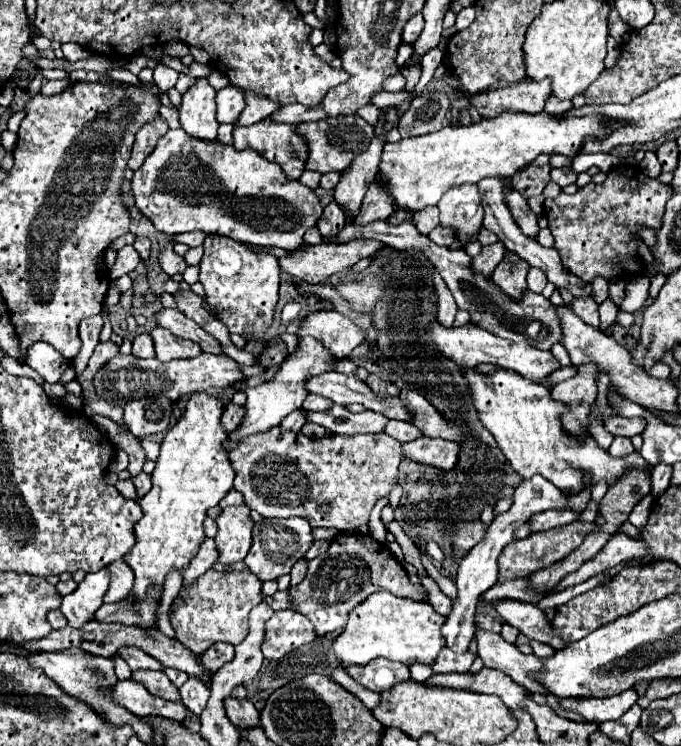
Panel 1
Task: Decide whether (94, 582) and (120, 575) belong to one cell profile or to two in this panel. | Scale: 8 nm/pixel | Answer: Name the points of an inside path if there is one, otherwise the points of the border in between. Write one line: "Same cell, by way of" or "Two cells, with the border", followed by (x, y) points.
Two cells, with the border (104, 604), (103, 597), (105, 596), (105, 593), (107, 592), (110, 583), (110, 573), (107, 568)

